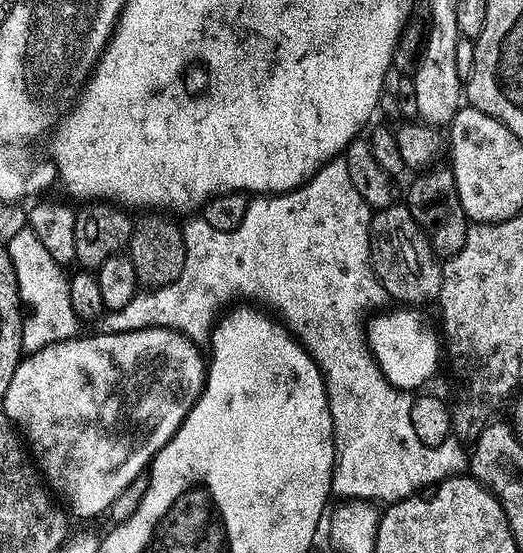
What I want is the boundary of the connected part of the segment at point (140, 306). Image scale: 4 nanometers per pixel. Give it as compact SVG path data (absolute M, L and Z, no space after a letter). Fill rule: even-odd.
M336 158L329 161L323 169L307 183L295 188L292 192L280 192L278 194L259 194L254 198L248 199L245 218L241 218L241 226L237 230L213 230L209 222L201 218L191 218L188 224L182 225L183 241L185 242L185 270L181 270L181 278L164 288L157 288L143 294L137 294L129 306L125 306L120 312L107 312L105 321L106 331L109 332L136 332L146 328L171 328L174 332L180 332L183 336L188 336L195 344L206 345L211 339L211 334L215 330L217 321L220 319L221 311L219 308L226 309L236 302L254 302L264 309L270 310L285 325L288 332L302 344L303 349L315 360L315 365L323 373L323 385L327 387L327 401L329 410L333 418L333 430L335 431L335 468L331 471L331 490L339 498L356 498L359 500L369 500L372 502L394 502L403 500L406 496L414 496L424 490L430 489L450 476L462 476L469 468L469 452L458 439L452 438L444 442L441 446L425 446L421 438L417 438L417 430L413 430L411 421L411 401L413 399L410 391L399 388L387 380L376 353L369 343L368 324L370 312L378 313L384 307L383 303L388 303L389 297L384 290L381 281L375 277L375 267L371 264L371 217L373 209L371 205L357 194L357 186L353 186L352 179L349 178L349 166L346 159Z

